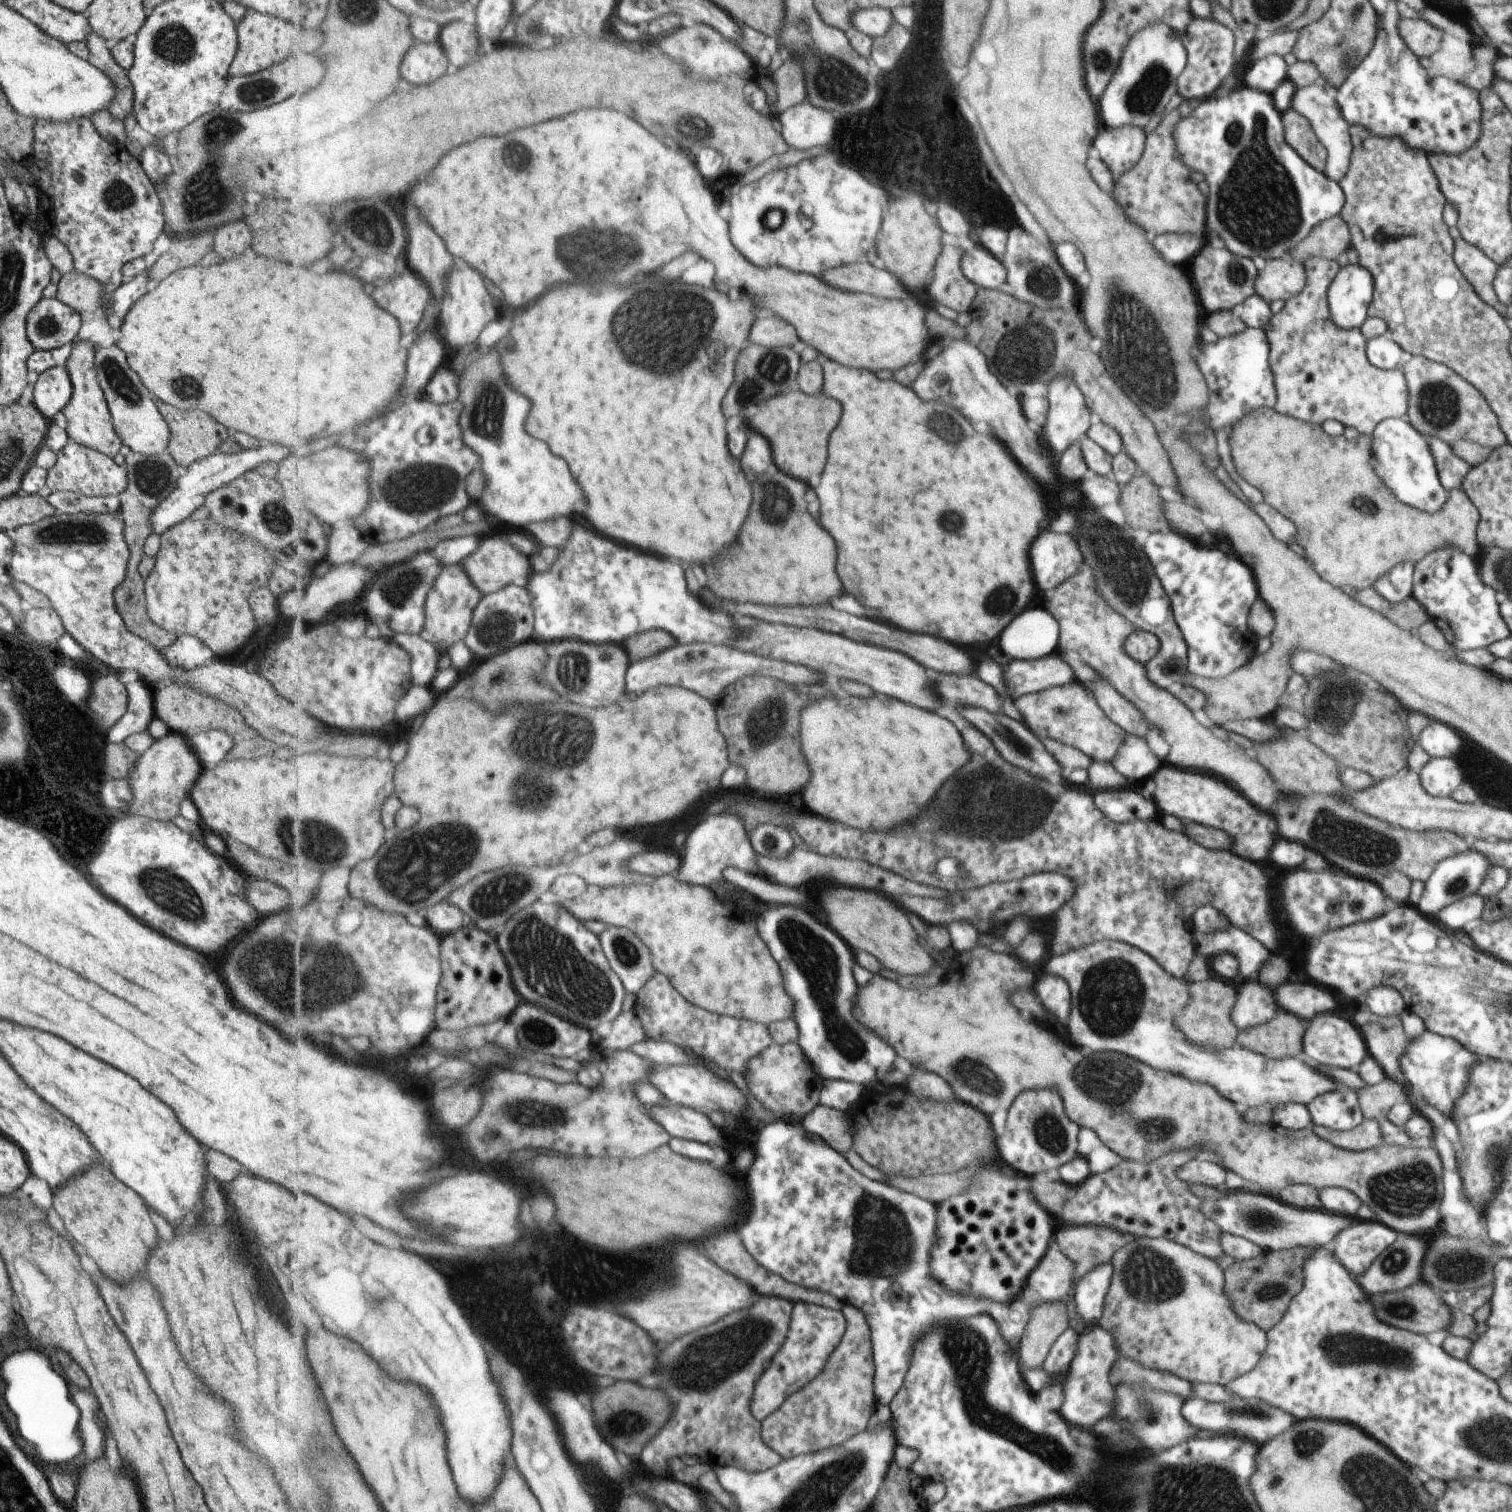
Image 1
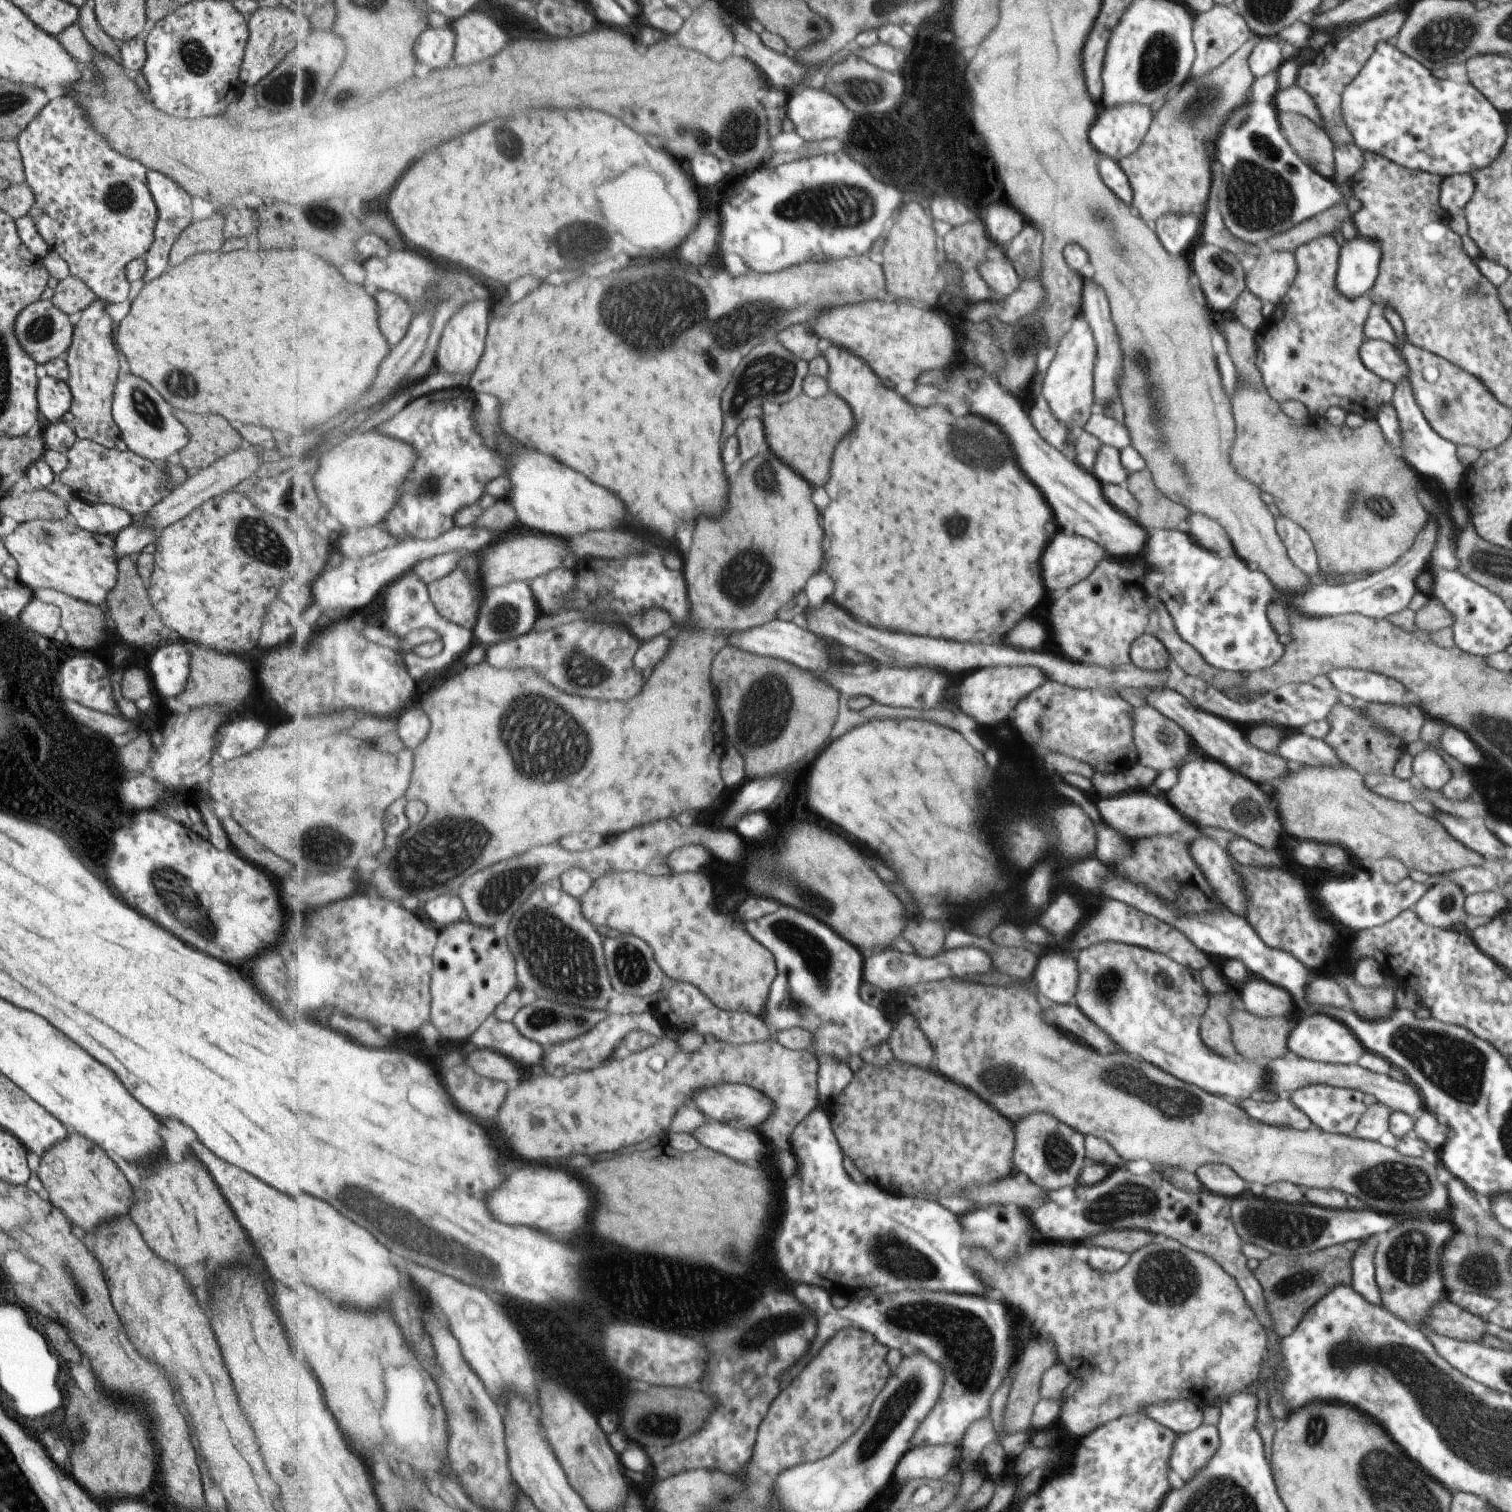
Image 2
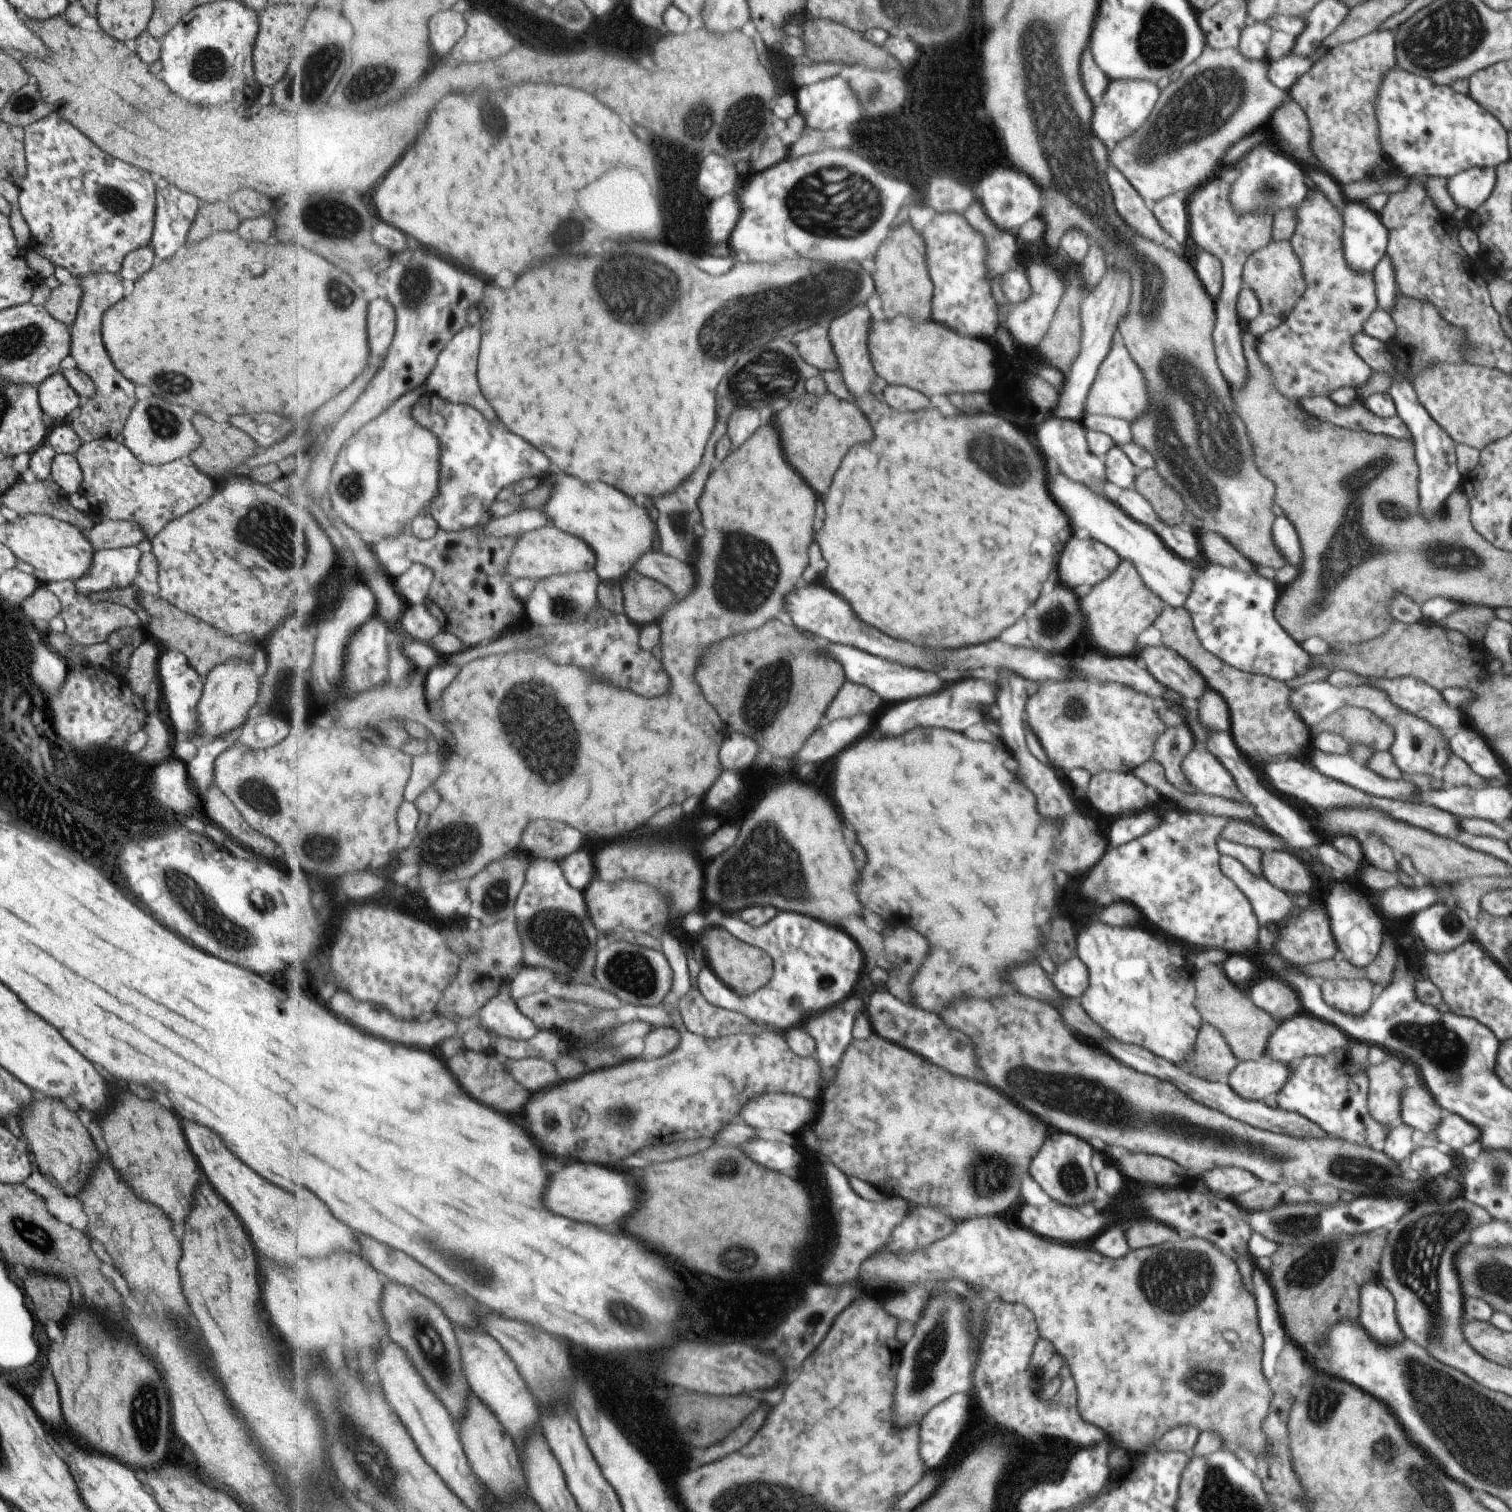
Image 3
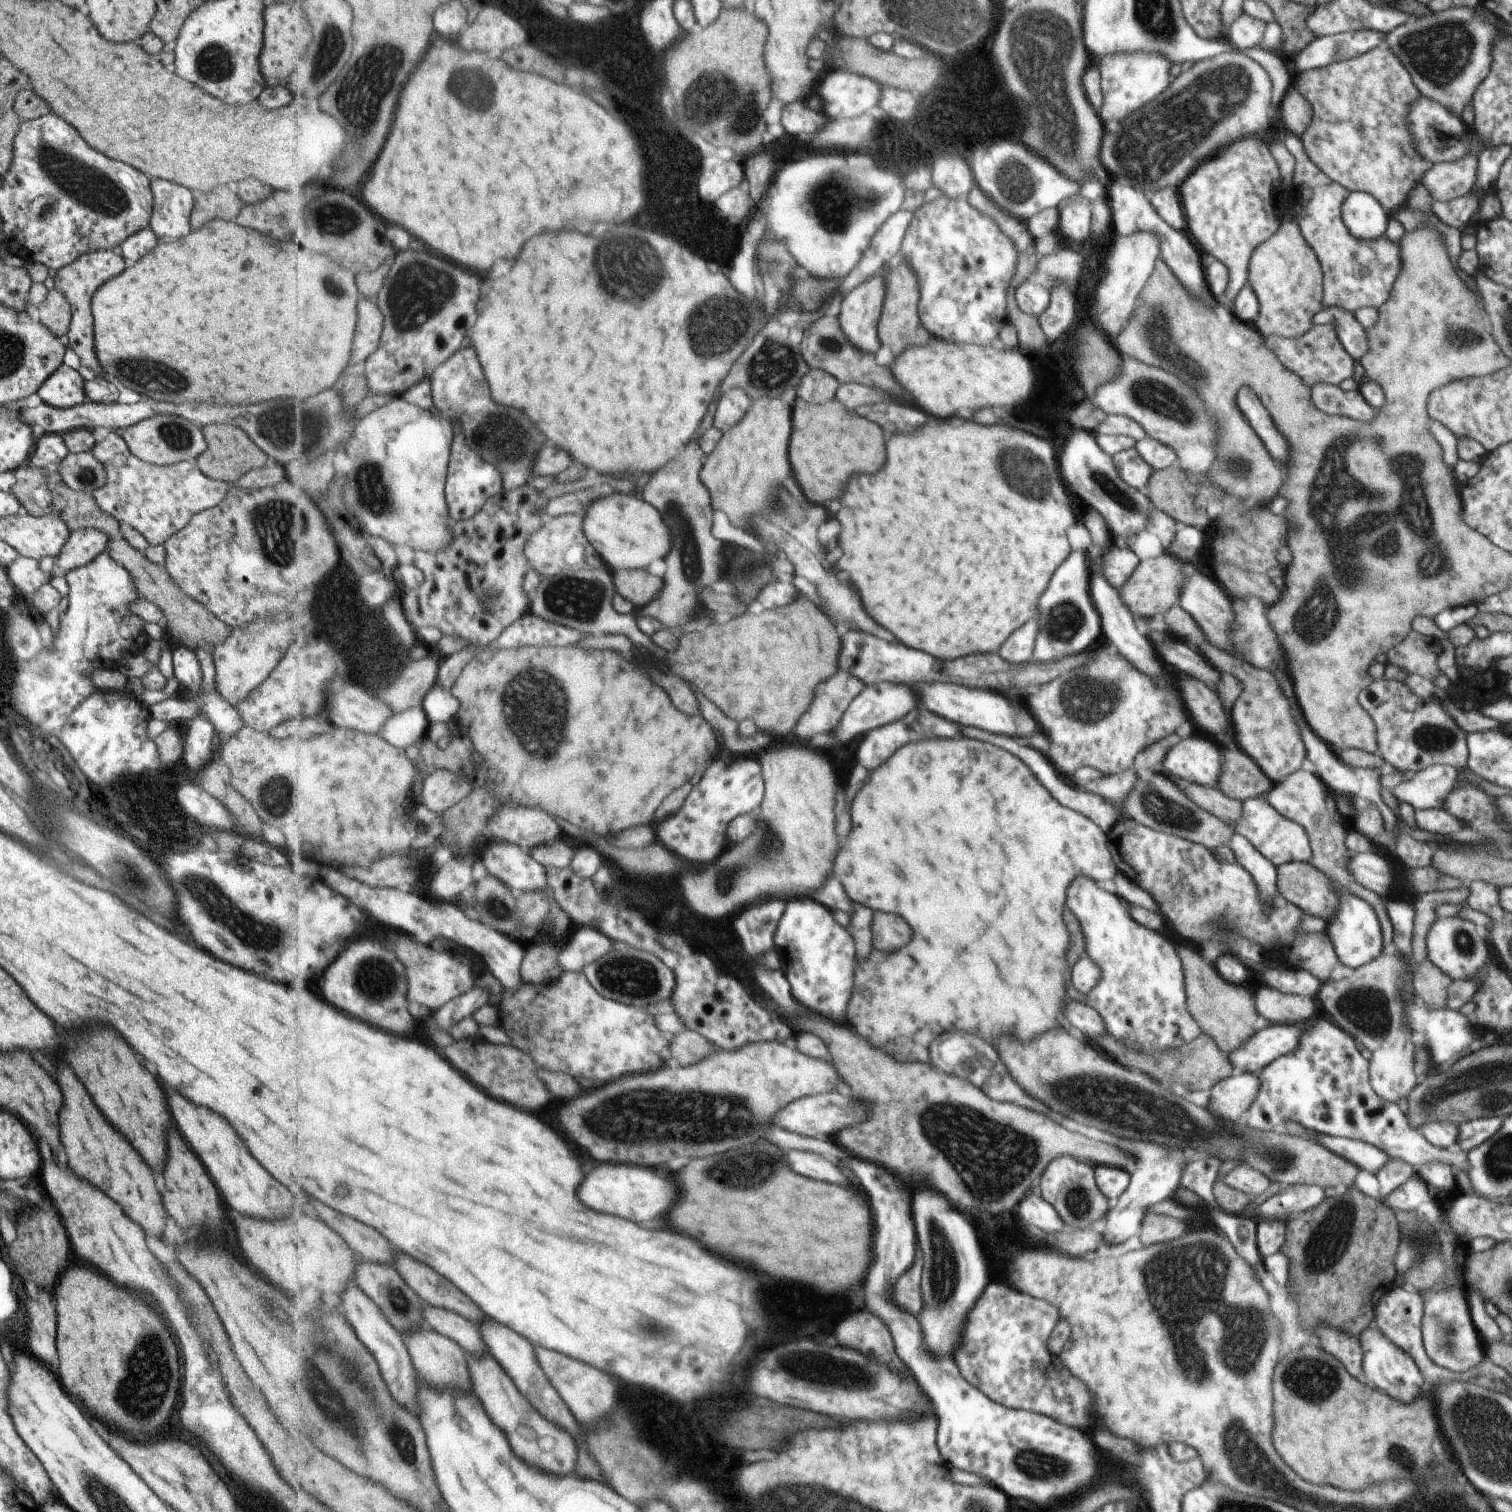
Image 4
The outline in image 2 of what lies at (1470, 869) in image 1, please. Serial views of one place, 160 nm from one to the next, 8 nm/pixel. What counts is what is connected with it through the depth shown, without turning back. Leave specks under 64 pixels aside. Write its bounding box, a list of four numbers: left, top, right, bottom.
[1413,879,1467,930]

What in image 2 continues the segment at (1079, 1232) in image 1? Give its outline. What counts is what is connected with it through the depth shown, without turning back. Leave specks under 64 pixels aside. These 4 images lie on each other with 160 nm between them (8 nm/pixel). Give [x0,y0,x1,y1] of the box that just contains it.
[1078,1229,1153,1254]

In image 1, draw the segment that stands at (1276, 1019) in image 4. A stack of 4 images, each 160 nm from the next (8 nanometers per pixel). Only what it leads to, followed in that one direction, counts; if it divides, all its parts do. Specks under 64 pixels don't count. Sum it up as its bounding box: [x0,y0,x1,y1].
[1232,980,1279,1031]

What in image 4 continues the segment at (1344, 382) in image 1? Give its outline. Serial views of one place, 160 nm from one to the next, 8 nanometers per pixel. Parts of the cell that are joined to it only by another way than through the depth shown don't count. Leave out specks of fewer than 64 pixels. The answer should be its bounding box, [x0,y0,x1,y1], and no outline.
[1265,131,1400,388]

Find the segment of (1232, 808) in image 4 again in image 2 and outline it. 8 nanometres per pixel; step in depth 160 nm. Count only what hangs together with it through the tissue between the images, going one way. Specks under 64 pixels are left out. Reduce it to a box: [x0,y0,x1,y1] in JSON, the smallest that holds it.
[1132,705,1191,772]

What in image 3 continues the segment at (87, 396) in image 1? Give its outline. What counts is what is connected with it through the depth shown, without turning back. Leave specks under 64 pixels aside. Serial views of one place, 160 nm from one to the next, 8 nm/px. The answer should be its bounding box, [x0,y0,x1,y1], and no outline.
[68,272,136,443]

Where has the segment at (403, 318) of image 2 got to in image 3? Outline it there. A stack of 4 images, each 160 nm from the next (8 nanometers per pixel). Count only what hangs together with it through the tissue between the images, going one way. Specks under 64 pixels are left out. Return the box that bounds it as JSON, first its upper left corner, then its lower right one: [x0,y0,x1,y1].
[368,299,395,362]

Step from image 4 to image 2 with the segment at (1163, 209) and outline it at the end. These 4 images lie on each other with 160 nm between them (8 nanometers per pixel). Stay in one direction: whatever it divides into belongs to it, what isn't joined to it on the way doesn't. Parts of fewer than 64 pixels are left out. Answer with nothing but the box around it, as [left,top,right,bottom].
[1155,213,1199,255]

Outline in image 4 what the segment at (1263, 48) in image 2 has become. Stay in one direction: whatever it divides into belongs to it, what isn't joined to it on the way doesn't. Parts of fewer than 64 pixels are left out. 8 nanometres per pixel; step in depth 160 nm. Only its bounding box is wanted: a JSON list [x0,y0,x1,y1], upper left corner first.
[1225,13,1266,50]

